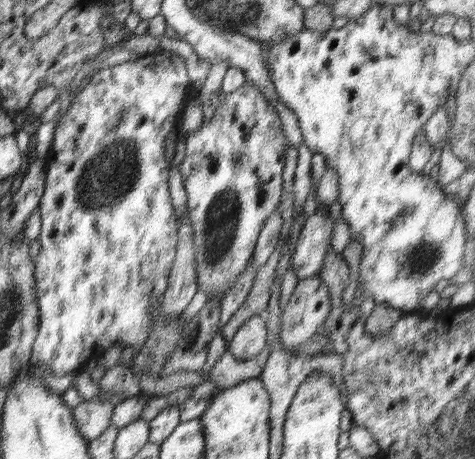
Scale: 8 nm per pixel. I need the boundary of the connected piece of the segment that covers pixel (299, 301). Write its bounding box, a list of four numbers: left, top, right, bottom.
[279,277,330,350]

